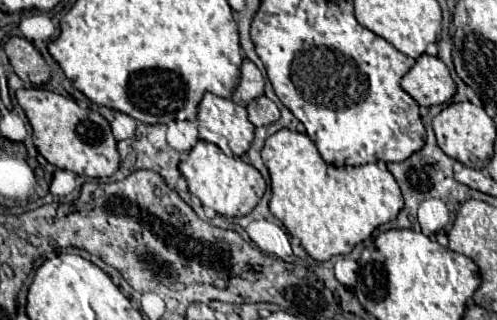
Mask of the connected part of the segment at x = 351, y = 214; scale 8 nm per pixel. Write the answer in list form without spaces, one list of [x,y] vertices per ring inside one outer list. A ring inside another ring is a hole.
[[[279,129],[277,133],[267,137],[261,149],[261,157],[271,175],[269,211],[285,225],[285,229],[293,237],[301,241],[305,253],[317,261],[329,261],[335,255],[349,253],[355,245],[369,239],[379,225],[393,221],[403,207],[399,185],[387,169],[379,169],[375,163],[359,165],[359,167],[329,165],[321,159],[315,143],[305,133]]]

